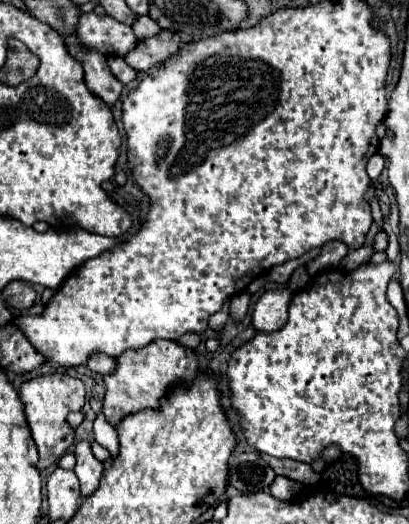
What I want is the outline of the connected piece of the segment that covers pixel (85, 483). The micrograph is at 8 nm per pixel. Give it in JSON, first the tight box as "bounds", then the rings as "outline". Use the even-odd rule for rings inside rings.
{"bounds":[73,441,103,497],"outline":[[[79,441],[75,445],[75,457],[77,465],[73,471],[81,483],[81,497],[89,497],[99,487],[99,479],[103,475],[103,463],[93,459],[89,441]]]}

